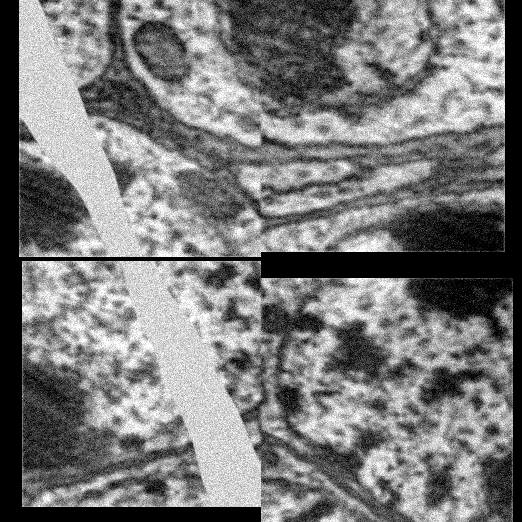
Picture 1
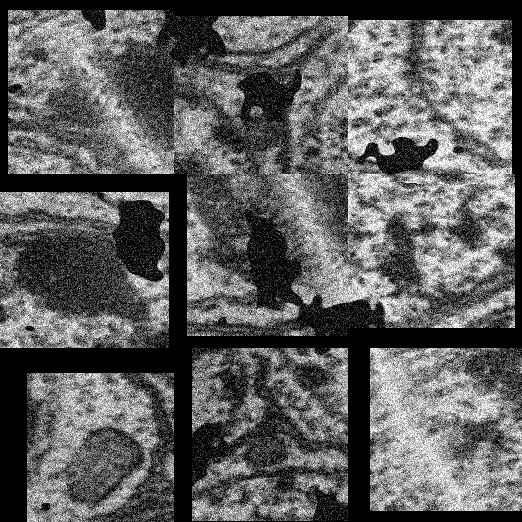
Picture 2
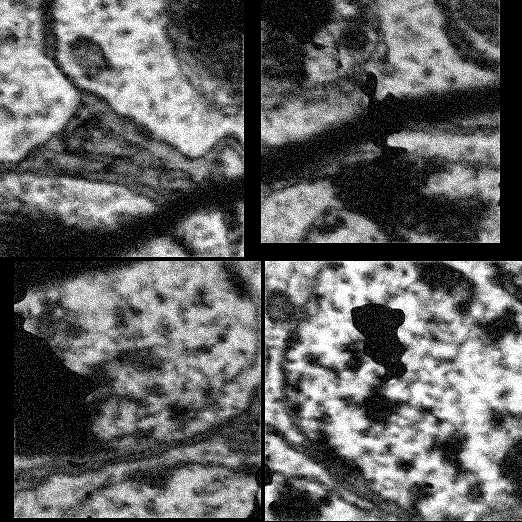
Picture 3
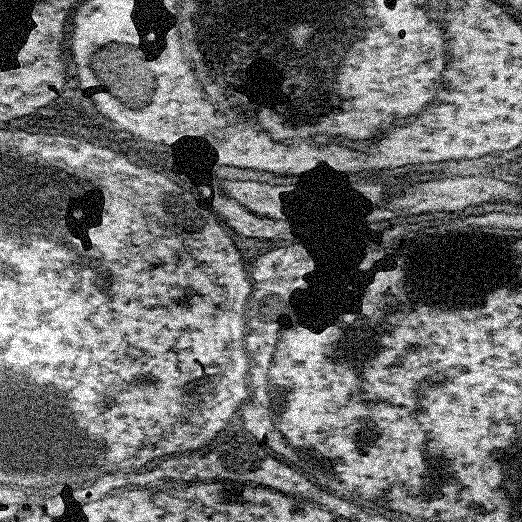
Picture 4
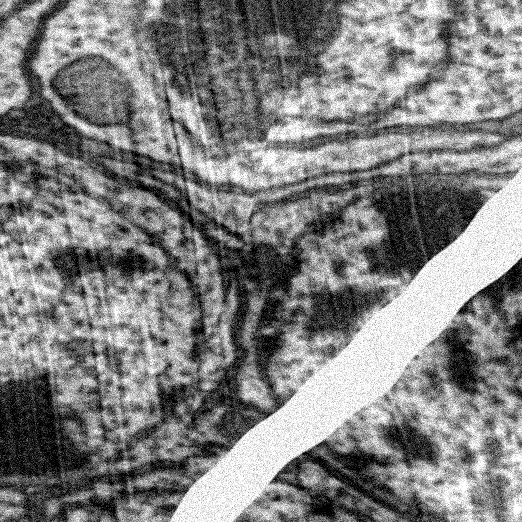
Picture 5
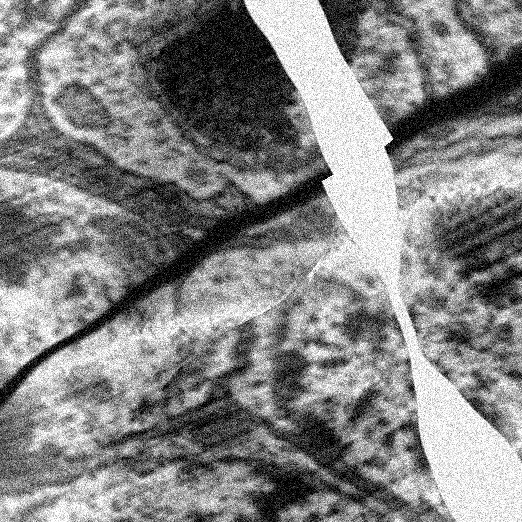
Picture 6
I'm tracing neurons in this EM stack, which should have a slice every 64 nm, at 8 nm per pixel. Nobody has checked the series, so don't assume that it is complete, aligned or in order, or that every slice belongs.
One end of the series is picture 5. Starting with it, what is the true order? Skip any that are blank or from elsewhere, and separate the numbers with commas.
5, 2, 4, 1, 6, 3

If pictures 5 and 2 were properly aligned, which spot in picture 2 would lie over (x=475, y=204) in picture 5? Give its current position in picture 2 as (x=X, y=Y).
(x=34, y=252)

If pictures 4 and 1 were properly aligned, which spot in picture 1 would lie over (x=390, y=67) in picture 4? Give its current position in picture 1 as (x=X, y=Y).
(x=386, y=50)

